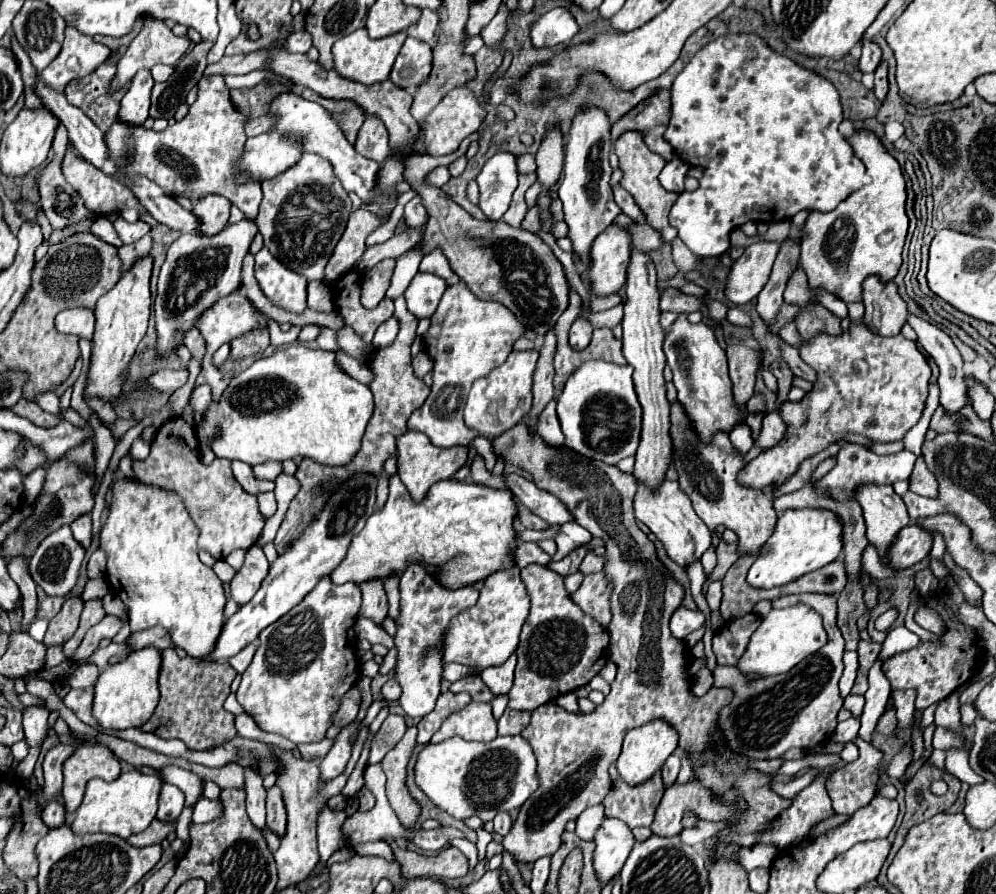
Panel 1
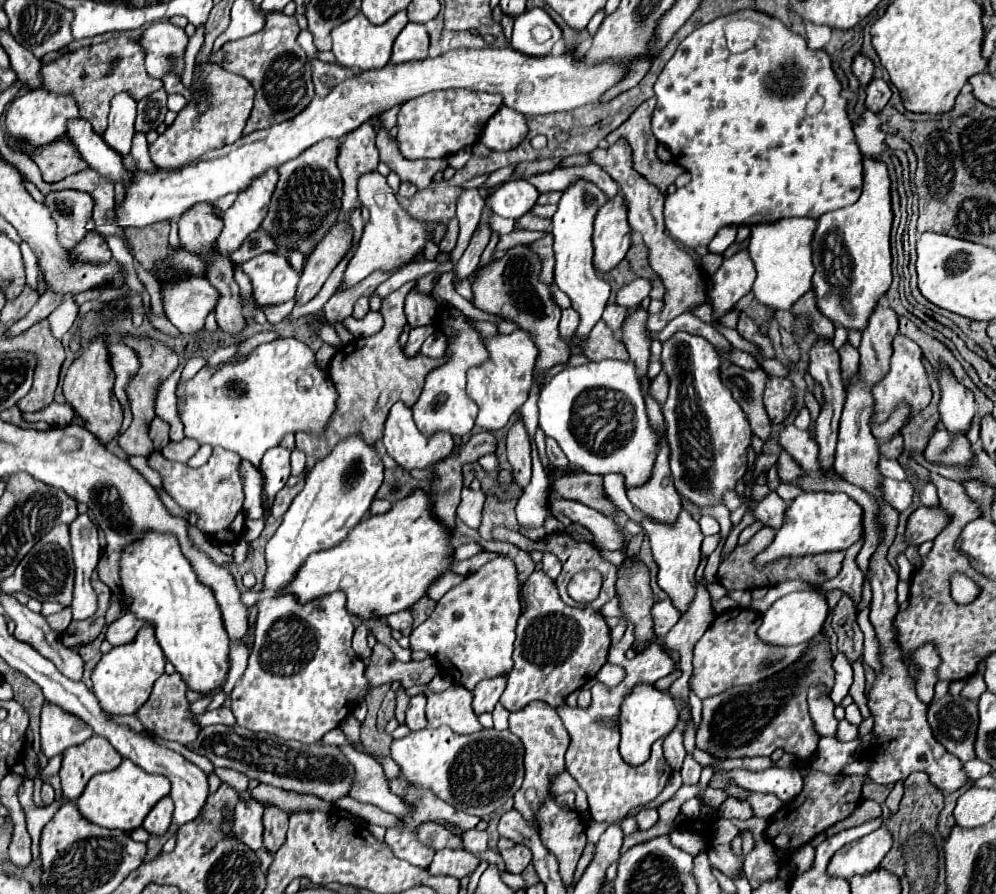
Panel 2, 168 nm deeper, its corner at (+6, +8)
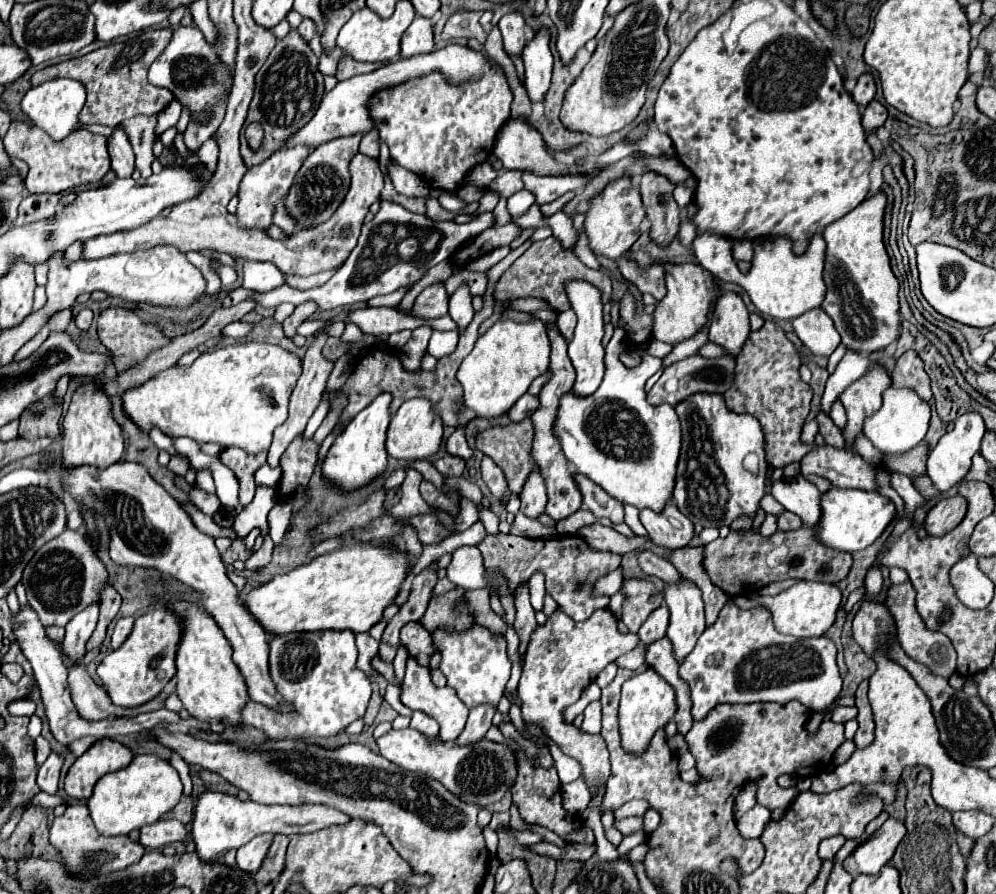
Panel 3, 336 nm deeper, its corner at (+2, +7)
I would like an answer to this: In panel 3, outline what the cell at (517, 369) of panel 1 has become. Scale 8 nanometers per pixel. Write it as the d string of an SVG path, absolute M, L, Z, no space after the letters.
M499 320L479 340L471 354L463 360L457 380L465 392L465 404L477 412L479 418L505 416L507 410L527 392L531 382L549 368L549 336L541 320L513 322Z

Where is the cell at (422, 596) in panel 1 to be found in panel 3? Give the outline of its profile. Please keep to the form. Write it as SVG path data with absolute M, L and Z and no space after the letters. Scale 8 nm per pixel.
M413 712L411 728L415 728L415 730L417 730L417 732L421 732L421 734L425 734L427 738L435 738L435 736L437 736L437 732L439 732L437 722L435 722L431 716L423 714L423 712Z

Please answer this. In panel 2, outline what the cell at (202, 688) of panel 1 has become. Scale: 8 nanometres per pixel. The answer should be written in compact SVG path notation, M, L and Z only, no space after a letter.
M163 673L153 691L151 691L151 697L147 699L147 703L135 713L137 719L143 723L145 729L149 731L155 731L157 737L165 739L165 741L179 741L183 745L189 745L197 739L201 727L193 721L193 711L189 709L189 701L187 701L187 685L181 681L181 675L179 673L173 673L173 675L167 675Z

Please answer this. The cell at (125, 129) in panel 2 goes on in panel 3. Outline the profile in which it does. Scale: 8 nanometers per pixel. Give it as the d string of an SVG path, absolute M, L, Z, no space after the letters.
M117 126L115 134L107 140L109 142L109 156L111 156L111 170L117 174L117 178L131 178L135 170L135 154L129 144L127 134Z

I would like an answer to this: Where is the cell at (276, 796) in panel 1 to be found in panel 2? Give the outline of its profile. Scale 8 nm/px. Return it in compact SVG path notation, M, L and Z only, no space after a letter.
M267 805L265 813L263 813L263 843L265 849L275 853L283 841L285 841L285 833L287 833L287 819L289 815L281 809L277 809L275 805Z

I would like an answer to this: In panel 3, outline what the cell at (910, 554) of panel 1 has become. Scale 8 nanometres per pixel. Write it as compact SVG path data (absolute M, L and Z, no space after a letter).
M959 494L941 498L925 518L925 530L929 536L945 536L951 532L967 514L967 500Z

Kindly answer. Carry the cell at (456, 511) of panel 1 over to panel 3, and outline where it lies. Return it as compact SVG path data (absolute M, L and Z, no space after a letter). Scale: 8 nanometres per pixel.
M349 542L347 546L323 554L287 574L275 576L263 586L251 590L241 604L273 636L317 630L369 632L383 618L383 610L393 604L407 576L407 560L399 548L383 548L367 542Z

